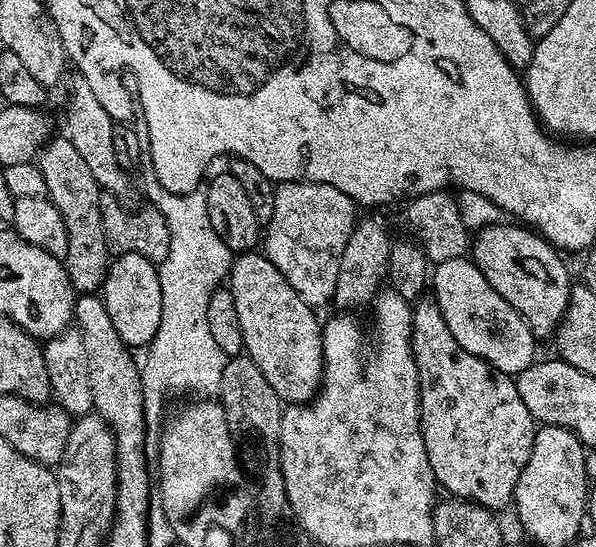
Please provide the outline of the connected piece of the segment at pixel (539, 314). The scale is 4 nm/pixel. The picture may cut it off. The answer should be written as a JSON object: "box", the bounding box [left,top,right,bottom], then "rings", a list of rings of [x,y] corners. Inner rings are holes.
{"box":[470,224,570,339],"rings":[[[520,224],[504,225],[485,226],[471,239],[470,260],[480,269],[482,276],[486,276],[490,288],[494,288],[494,292],[498,292],[498,296],[505,298],[528,323],[533,339],[551,339],[555,335],[557,326],[560,325],[560,319],[564,317],[564,306],[568,303],[570,289],[568,266],[560,259],[563,257],[558,253],[556,247],[551,246],[535,230],[525,228]]]}

